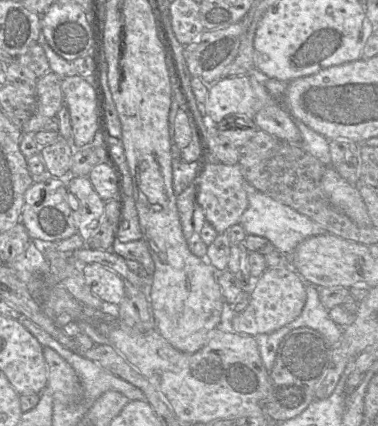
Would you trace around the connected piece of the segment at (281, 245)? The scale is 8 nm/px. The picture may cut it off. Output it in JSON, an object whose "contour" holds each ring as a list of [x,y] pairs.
{"contour":[[[247,181],[245,190],[248,198],[248,207],[241,215],[239,224],[247,235],[257,235],[267,238],[277,250],[286,255],[291,257],[296,247],[306,238],[327,232],[311,218],[258,191]]]}

